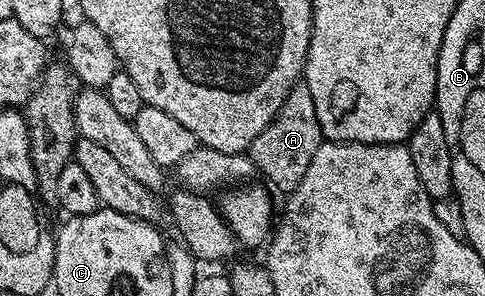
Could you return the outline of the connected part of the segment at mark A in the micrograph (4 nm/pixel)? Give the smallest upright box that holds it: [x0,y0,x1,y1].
[246,83,324,195]

